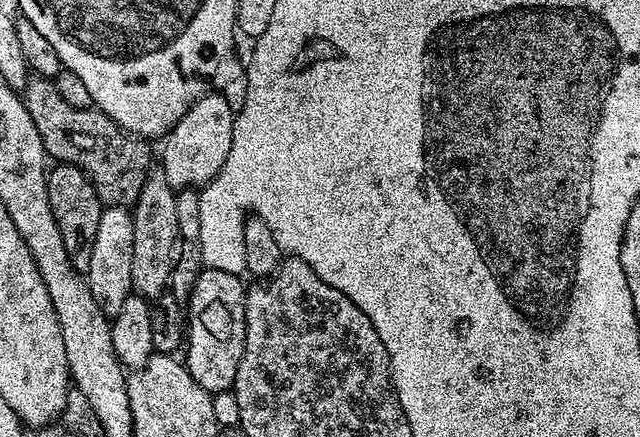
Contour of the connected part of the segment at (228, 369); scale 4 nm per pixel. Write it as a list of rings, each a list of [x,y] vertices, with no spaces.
[[[205,268],[186,301],[186,363],[188,373],[213,394],[227,392],[238,374],[238,362],[246,342],[246,284],[226,270]]]

